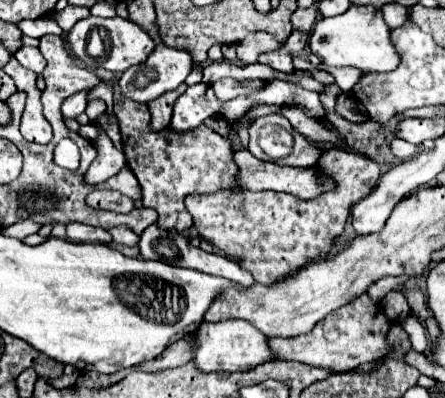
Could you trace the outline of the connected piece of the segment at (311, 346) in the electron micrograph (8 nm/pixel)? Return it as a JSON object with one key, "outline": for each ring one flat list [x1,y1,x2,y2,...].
{"outline":[[367,293,359,295,355,301,323,317,309,333,299,337,279,337,269,339,269,347,281,361,299,361,315,367,327,367,335,371,349,371,363,363,373,363,391,351,387,333,393,323,383,315,381,305,373,301]]}

